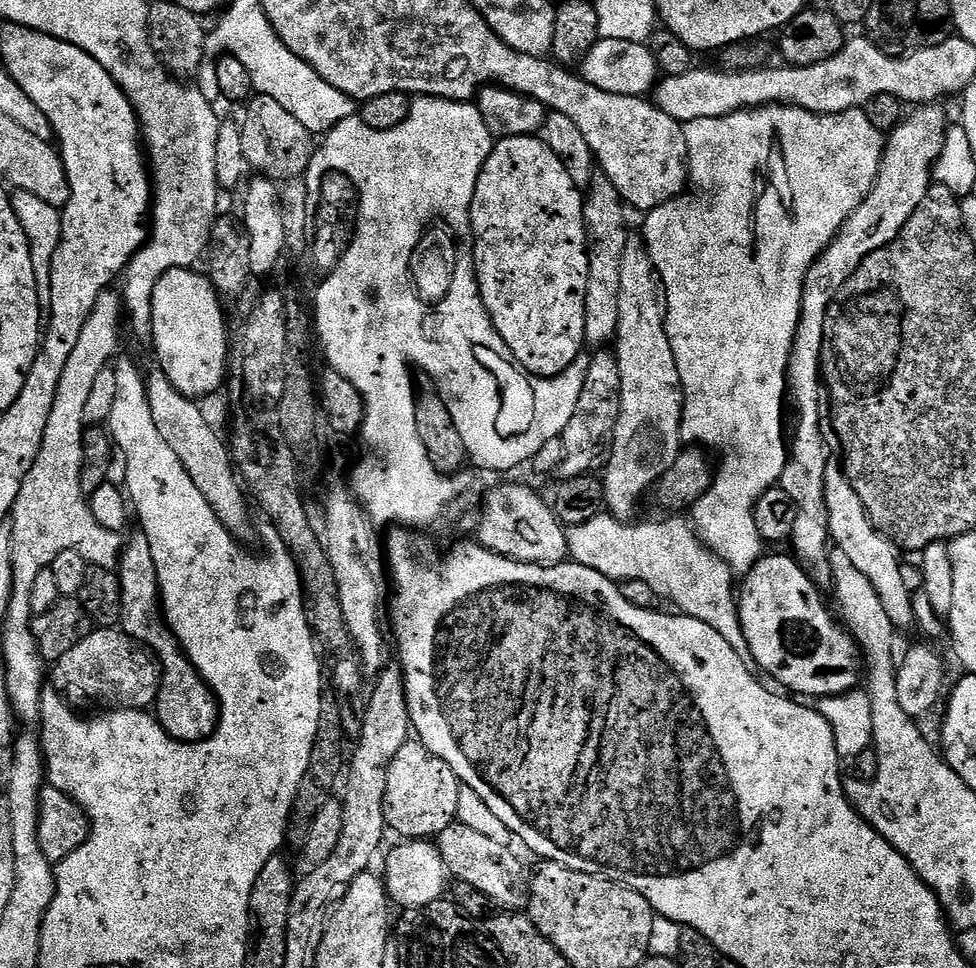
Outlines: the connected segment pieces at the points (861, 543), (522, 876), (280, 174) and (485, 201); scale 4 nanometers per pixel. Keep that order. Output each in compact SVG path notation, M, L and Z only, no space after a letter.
M829 463L825 467L824 477L826 478L824 493L828 511L828 535L831 543L837 549L847 551L854 566L873 584L893 626L897 630L910 627L916 620L916 608L912 605L912 592L908 589L907 578L904 577L905 565L902 563L901 549L886 533L877 528L866 506L862 506L862 498L858 498L854 486L844 475L844 469L839 463Z
M459 822L440 832L438 847L448 863L451 875L461 876L470 887L477 888L482 895L505 904L508 907L505 909L508 910L520 910L529 903L530 868L528 872L520 852L508 849Z
M259 94L253 95L247 101L246 107L248 109L244 112L244 120L240 124L242 150L246 154L249 165L253 169L256 168L265 177L271 178L277 182L283 180L292 180L303 177L304 173L308 171L310 162L312 161L312 154L314 151L313 133L306 130L306 126L302 126L302 122L298 122L298 118L294 118L294 114L287 112L279 102L274 102L274 98L269 96L261 96Z
M539 135L515 136L505 140L497 139L492 146L492 152L484 163L484 168L478 178L478 186L474 190L472 203L472 259L476 261L476 281L480 287L480 297L486 306L492 324L498 330L502 342L514 354L517 364L534 376L557 376L562 374L574 361L581 359L583 348L586 348L584 327L586 326L586 286L588 285L588 229L584 223L585 193L566 174L566 166L550 150Z

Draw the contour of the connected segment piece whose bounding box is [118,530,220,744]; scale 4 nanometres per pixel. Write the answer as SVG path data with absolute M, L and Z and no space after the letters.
M136 530L129 540L127 537L126 543L121 547L118 575L122 590L123 631L133 638L139 638L145 645L152 644L151 651L158 657L160 689L154 705L156 719L181 744L194 744L197 740L205 740L207 736L211 736L216 728L216 721L220 719L220 705L215 693L200 677L195 666L188 661L188 657L172 637L172 631L158 615L160 587L156 563L152 543L143 530Z

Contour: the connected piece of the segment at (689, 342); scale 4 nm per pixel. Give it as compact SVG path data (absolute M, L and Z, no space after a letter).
M787 106L735 112L722 118L700 118L685 123L684 133L688 147L688 186L676 199L658 206L643 217L642 235L648 243L650 258L654 258L654 266L658 270L660 280L664 283L666 334L670 338L670 350L674 350L674 362L678 366L680 389L684 395L684 421L680 427L680 439L688 446L705 444L708 448L717 448L724 455L724 465L719 472L717 470L702 498L705 512L702 539L706 548L715 551L731 565L735 575L745 576L766 550L765 541L756 526L756 504L767 488L779 485L780 476L784 473L790 455L786 440L784 444L784 396L786 400L790 392L792 348L796 345L796 331L804 307L804 284L816 261L840 233L840 227L850 218L852 211L864 202L876 183L880 166L884 162L886 136L874 127L864 110L823 116L817 112L808 112L804 108Z

